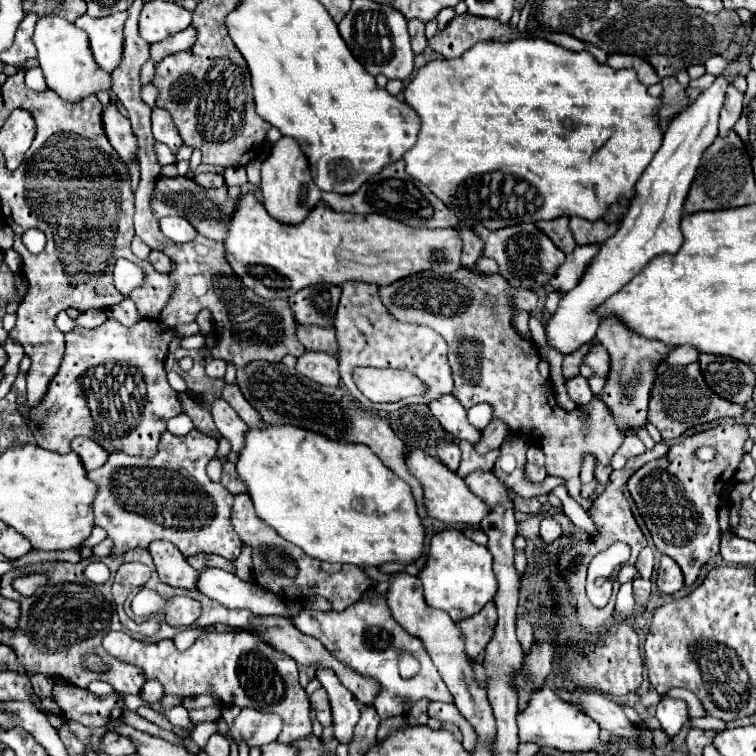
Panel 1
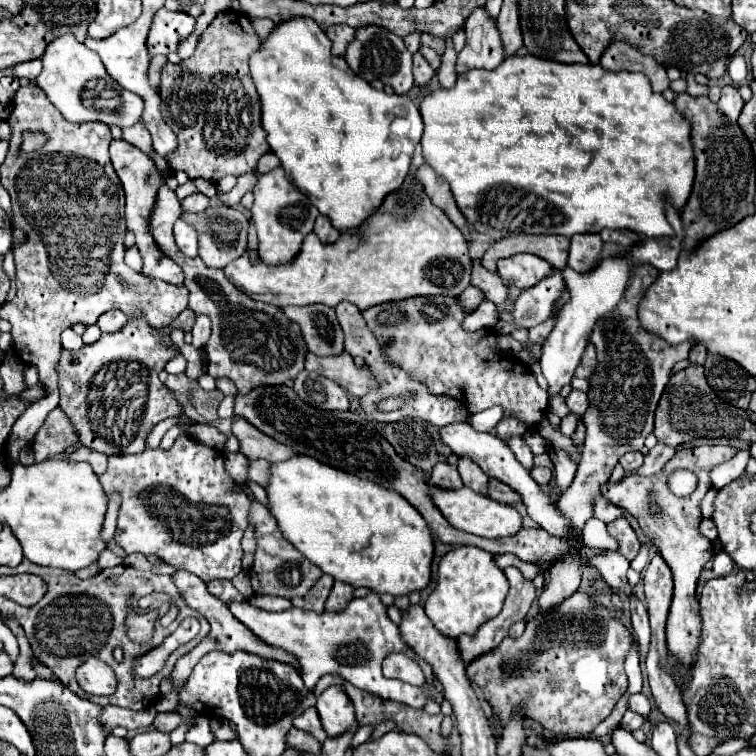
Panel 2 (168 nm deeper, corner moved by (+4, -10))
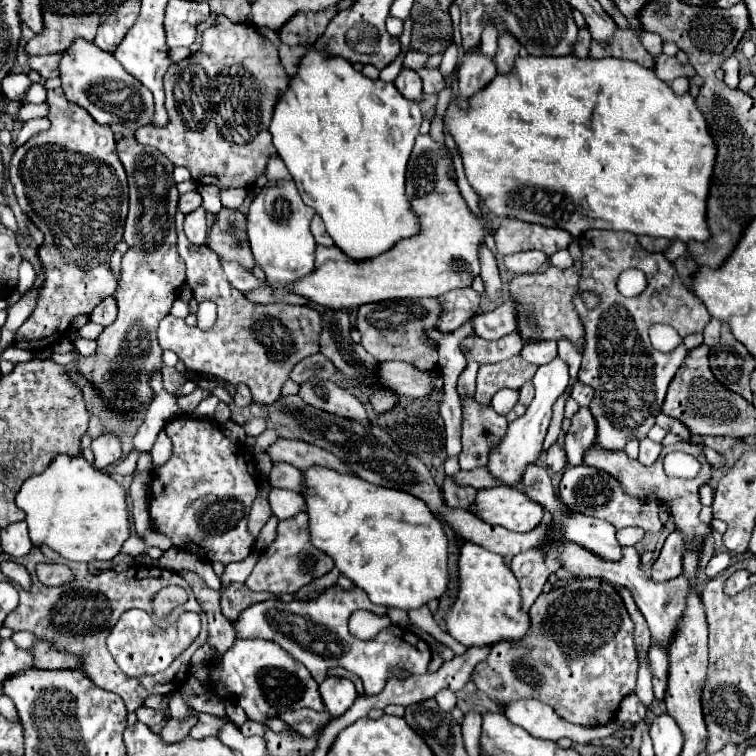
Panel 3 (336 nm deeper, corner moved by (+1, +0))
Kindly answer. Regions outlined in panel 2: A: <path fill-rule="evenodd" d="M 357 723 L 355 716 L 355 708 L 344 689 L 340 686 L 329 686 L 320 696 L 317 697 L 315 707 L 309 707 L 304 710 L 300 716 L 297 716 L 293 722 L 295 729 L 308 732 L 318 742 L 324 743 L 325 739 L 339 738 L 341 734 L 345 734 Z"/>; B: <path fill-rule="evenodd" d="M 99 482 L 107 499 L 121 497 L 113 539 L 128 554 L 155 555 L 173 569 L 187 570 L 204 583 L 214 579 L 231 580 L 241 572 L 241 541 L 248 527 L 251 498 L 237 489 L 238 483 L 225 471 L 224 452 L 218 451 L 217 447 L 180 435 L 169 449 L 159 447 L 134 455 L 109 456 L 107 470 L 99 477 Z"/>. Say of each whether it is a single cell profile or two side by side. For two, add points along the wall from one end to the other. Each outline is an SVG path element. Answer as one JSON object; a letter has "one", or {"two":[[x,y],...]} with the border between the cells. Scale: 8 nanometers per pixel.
{"A":{"two":[[315,707],[321,726],[328,736]]},"B":"one"}

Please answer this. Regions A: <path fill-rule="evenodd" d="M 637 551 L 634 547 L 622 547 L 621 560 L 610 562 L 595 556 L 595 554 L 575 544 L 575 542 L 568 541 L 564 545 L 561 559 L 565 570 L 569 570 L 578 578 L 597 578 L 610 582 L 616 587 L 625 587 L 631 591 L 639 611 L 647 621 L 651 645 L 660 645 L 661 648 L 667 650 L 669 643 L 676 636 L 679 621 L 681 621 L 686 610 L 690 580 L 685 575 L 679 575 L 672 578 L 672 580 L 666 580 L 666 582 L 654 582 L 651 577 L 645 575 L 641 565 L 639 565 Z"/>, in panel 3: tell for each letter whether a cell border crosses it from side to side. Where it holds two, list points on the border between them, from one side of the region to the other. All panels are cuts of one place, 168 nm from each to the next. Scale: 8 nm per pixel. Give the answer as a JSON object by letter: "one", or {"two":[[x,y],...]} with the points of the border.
{"A":"one"}

